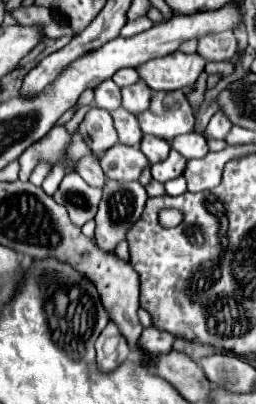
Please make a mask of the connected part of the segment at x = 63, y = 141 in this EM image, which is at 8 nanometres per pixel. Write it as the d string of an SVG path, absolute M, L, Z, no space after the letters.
M63 124L53 126L47 136L29 146L29 150L19 156L19 180L27 182L29 174L39 162L47 162L49 166L63 162L67 172L75 172L75 162L79 162L83 154L91 154L91 150L87 150L87 144L83 142L83 136L79 136L79 130L69 132Z

